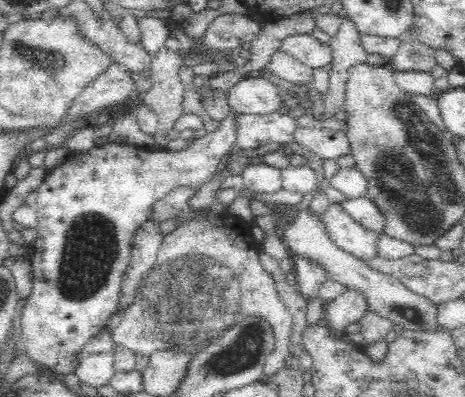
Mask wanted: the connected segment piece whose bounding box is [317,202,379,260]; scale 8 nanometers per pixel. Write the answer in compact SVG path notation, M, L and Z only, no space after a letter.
M338 202L331 203L323 213L318 213L317 216L326 231L325 234L332 239L336 248L362 260L377 256L376 240L379 234L356 223Z

